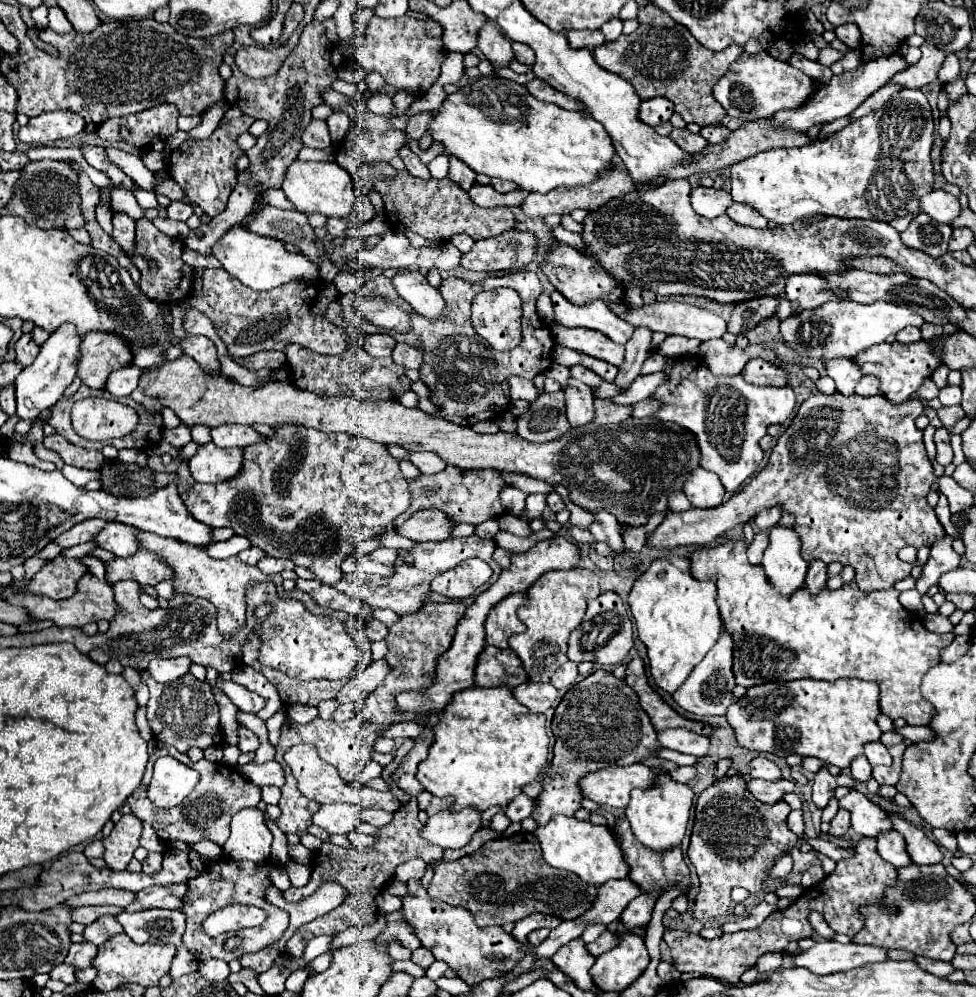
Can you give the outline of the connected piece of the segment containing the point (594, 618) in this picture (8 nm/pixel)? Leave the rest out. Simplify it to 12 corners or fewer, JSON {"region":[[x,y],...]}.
{"region":[[617,592],[589,602],[567,656],[611,666],[633,648]]}

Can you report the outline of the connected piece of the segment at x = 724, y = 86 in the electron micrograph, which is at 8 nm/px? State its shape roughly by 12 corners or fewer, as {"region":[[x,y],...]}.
{"region":[[743,52],[715,84],[731,118],[801,106],[811,78],[767,52]]}

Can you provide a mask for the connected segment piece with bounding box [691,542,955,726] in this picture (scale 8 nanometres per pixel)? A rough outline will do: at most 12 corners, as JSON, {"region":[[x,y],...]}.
{"region":[[743,542],[691,556],[733,634],[733,672],[873,680],[927,726],[921,680],[953,634],[895,588],[779,596]]}

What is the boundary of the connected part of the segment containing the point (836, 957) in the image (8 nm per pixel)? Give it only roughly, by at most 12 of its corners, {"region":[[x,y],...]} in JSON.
{"region":[[817,942],[795,956],[815,974],[887,960],[887,948]]}

